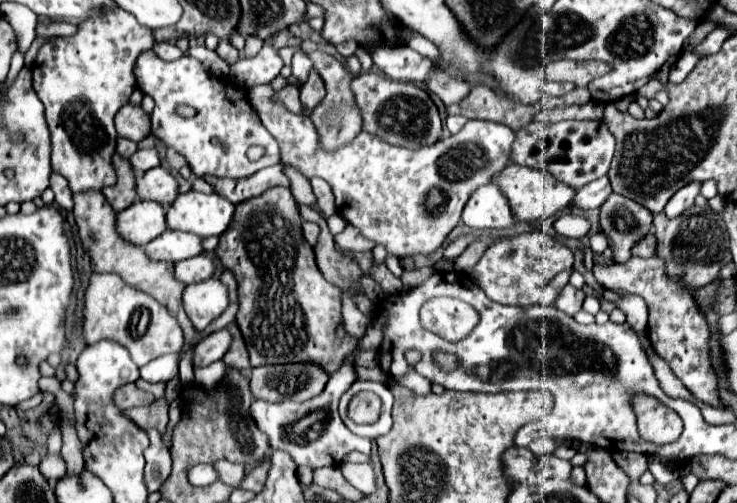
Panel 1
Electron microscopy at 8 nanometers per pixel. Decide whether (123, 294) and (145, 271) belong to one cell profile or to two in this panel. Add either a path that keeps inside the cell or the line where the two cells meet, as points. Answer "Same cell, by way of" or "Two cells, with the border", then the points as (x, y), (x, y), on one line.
Two cells, with the border (93, 274), (117, 274), (127, 285), (133, 286), (135, 289), (154, 297), (176, 319)

